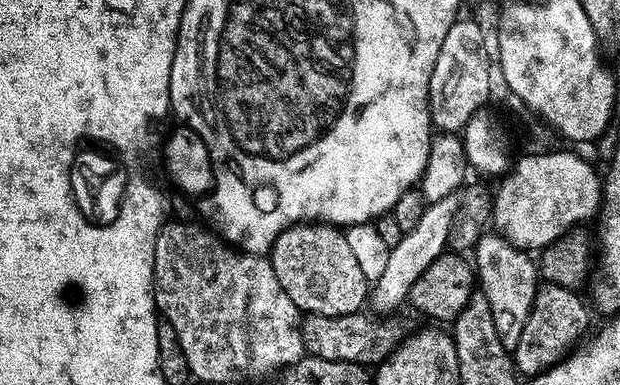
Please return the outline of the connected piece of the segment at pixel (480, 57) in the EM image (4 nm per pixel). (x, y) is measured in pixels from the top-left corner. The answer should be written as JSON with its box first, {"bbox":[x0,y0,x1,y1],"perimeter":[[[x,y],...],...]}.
{"bbox":[429,19,494,133],"perimeter":[[[456,19],[440,45],[432,77],[429,78],[431,126],[442,133],[461,132],[468,120],[481,110],[490,95],[494,65],[483,29],[472,19]]]}

